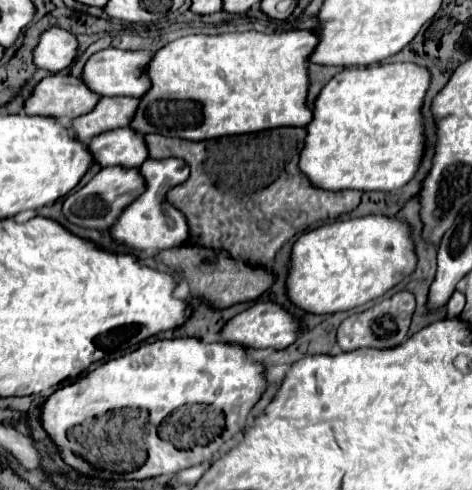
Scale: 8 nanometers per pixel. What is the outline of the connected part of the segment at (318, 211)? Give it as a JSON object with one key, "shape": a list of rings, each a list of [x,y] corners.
{"shape":[[[273,128],[255,134],[227,136],[209,142],[189,142],[177,138],[163,138],[157,134],[145,136],[149,158],[163,160],[175,156],[183,158],[191,166],[191,176],[183,184],[167,192],[167,202],[173,204],[177,210],[181,210],[187,218],[189,224],[187,244],[199,248],[225,250],[231,258],[243,260],[245,264],[253,266],[269,266],[275,258],[275,252],[295,234],[303,232],[307,226],[315,222],[349,214],[361,202],[361,192],[357,190],[325,192],[313,188],[309,180],[301,176],[295,162],[303,148],[303,140],[305,140],[305,128]]]}

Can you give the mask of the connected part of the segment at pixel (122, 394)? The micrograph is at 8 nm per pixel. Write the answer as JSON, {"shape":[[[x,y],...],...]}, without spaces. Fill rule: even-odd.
{"shape":[[[173,338],[157,340],[153,344],[143,344],[137,350],[107,360],[99,368],[77,378],[73,384],[67,384],[55,390],[41,406],[41,426],[47,432],[53,446],[71,450],[67,432],[81,424],[87,418],[93,418],[101,412],[113,408],[135,406],[143,408],[149,414],[151,428],[157,428],[159,416],[165,416],[173,408],[183,404],[211,404],[223,410],[225,416],[247,418],[249,410],[257,404],[263,388],[263,366],[261,362],[247,360],[247,350],[235,344],[201,344],[197,338]]]}

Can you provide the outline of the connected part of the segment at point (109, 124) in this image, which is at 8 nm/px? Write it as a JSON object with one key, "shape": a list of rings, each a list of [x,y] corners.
{"shape":[[[101,98],[91,112],[75,118],[69,130],[79,142],[87,144],[93,136],[99,136],[101,132],[129,126],[135,110],[137,98]]]}

